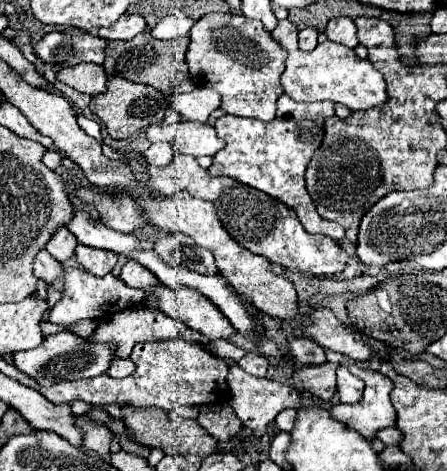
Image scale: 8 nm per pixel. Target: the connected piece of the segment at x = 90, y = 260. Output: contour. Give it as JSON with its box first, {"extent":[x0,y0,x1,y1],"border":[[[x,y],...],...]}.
{"extent":[75,245,119,277],"border":[[[77,245],[75,257],[77,257],[77,263],[95,277],[105,277],[107,273],[111,273],[111,269],[115,267],[119,259],[119,255],[113,255],[111,251],[97,251],[85,245]]]}

